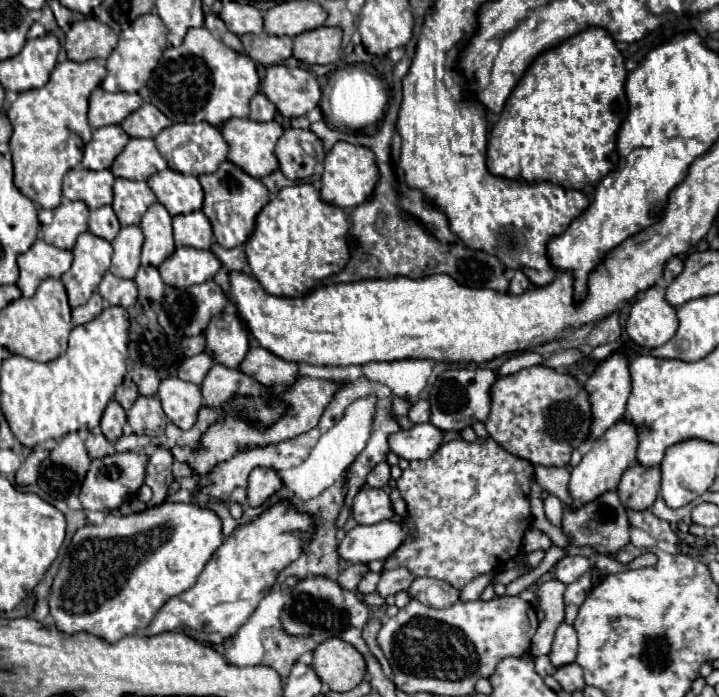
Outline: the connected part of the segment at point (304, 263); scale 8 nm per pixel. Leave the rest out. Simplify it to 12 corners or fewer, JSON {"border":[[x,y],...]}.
{"border":[[312,184],[282,188],[244,248],[268,294],[304,296],[358,240]]}

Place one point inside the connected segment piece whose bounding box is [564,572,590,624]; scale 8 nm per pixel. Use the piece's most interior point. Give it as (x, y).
(575, 593)

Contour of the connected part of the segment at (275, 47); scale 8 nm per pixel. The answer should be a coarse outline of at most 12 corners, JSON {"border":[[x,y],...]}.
{"border":[[244,34],[246,54],[264,66],[292,56],[292,38]]}

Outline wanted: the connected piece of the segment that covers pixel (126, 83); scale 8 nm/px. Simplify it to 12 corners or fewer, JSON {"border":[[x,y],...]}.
{"border":[[160,16],[136,18],[106,60],[108,92],[146,86],[164,48]]}

